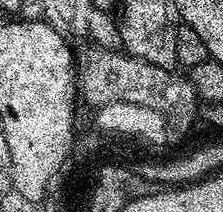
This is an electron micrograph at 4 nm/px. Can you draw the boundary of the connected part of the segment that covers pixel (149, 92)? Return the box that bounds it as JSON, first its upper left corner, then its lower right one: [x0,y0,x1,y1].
[74,44,198,131]

